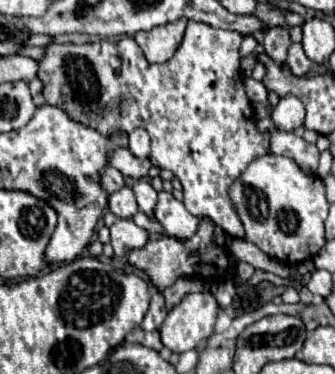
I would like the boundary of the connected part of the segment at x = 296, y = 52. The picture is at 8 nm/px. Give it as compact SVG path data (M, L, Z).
M291 44L289 48L289 58L287 58L287 66L295 76L305 76L311 68L311 60L305 56L303 46L301 44Z

